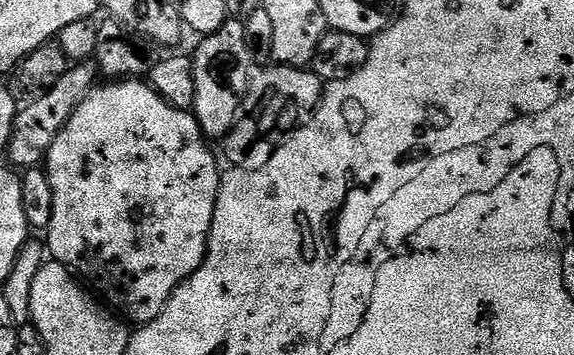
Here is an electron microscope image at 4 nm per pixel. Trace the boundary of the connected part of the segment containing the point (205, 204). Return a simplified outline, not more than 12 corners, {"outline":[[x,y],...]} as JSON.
{"outline":[[91,89],[44,168],[53,260],[127,322],[202,266],[193,112]]}

